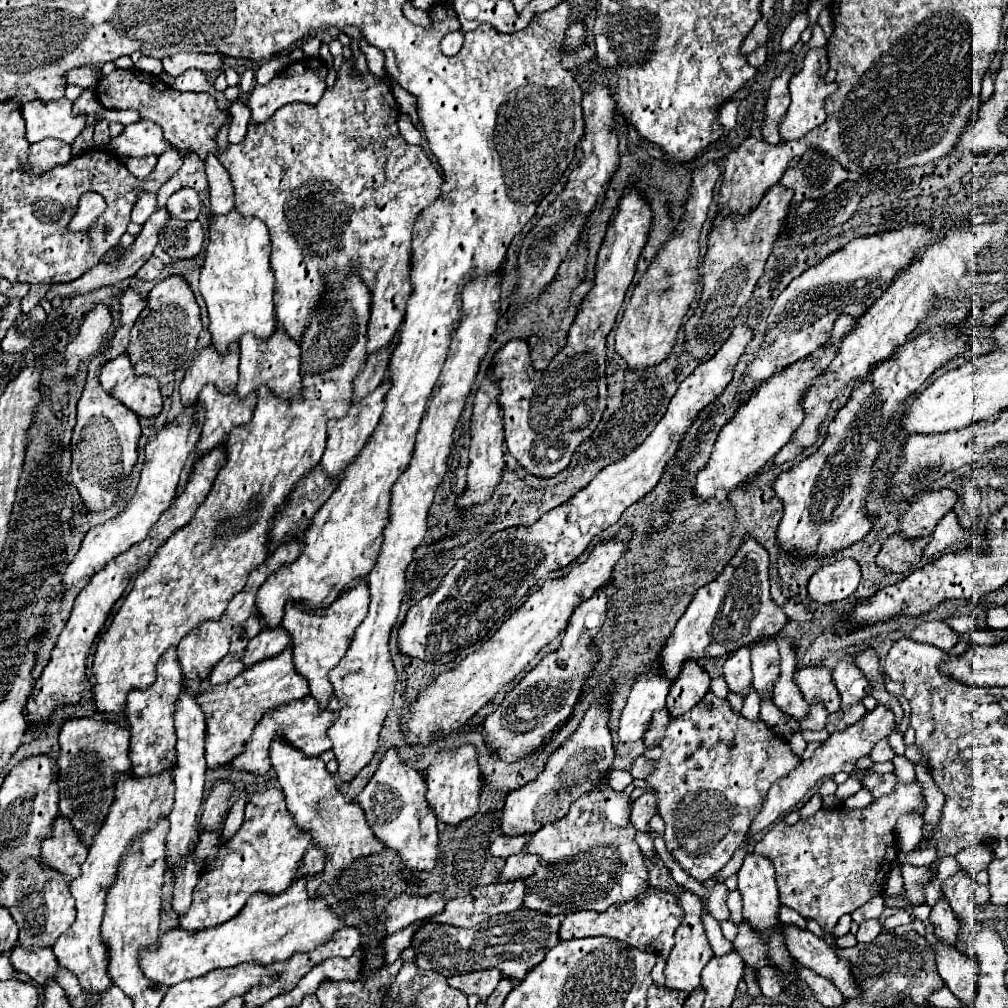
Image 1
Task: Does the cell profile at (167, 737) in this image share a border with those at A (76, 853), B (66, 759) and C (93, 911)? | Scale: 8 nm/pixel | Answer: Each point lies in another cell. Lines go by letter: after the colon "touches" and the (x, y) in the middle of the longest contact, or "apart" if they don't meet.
A: apart
B: touches (129, 748)
C: touches (150, 775)

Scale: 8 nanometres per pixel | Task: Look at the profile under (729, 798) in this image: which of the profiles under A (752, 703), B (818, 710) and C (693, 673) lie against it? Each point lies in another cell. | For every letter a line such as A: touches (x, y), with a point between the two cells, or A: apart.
A: touches (748, 717)
B: apart
C: touches (691, 706)

